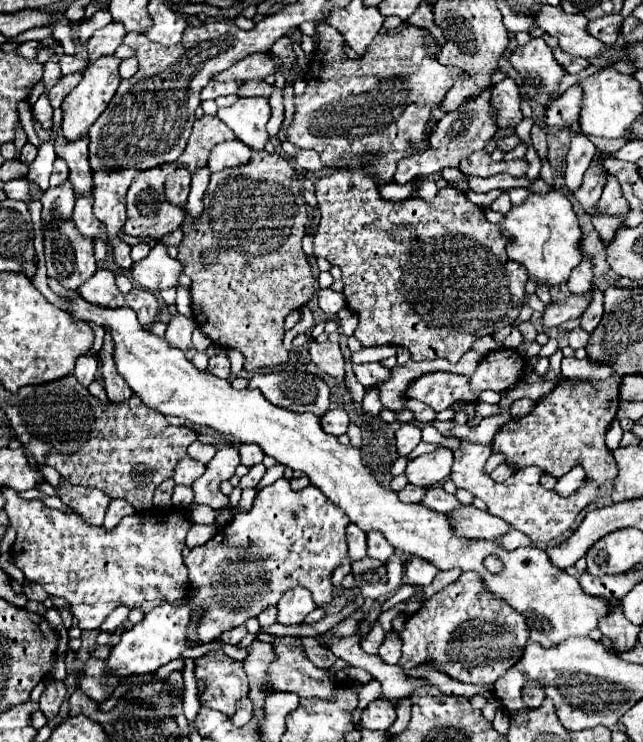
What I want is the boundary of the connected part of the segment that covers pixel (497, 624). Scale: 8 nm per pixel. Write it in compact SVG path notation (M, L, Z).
M469 571L463 573L455 583L435 593L431 599L427 599L415 615L407 617L399 639L403 643L403 655L399 659L399 665L403 669L423 663L435 663L437 671L449 675L451 679L457 679L461 683L489 685L495 683L507 669L511 669L521 659L521 653L525 651L525 645L529 641L529 627L525 625L525 617L521 617L521 613L517 613L513 607L507 605L507 601L493 597L493 593L485 589L479 573Z

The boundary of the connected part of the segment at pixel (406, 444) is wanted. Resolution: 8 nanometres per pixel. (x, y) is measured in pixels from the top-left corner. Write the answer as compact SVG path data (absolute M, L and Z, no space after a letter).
M403 423L397 427L395 433L395 445L397 445L397 455L405 457L409 455L421 441L421 429L415 423Z

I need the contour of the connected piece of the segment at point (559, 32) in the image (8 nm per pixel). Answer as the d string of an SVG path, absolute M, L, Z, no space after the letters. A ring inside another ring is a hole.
M543 5L537 11L537 27L545 33L559 39L559 47L575 57L591 57L591 55L605 55L609 47L605 47L599 39L587 33L587 17L569 15L559 7Z

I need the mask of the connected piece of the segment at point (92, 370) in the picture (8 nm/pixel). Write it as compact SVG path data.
M89 351L83 359L77 361L73 375L77 377L77 381L81 381L83 385L89 387L89 383L91 383L91 381L95 379L95 375L97 375L97 367L99 367L99 361L93 357L93 351Z

